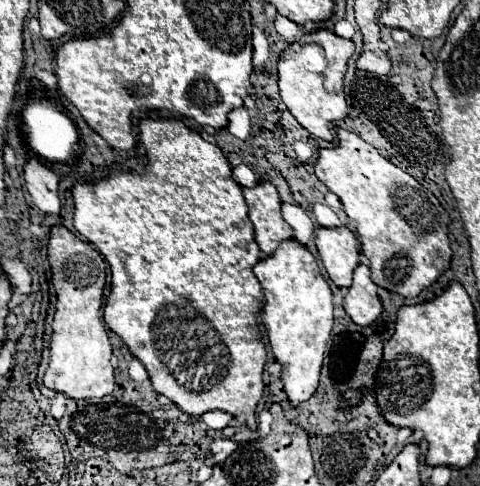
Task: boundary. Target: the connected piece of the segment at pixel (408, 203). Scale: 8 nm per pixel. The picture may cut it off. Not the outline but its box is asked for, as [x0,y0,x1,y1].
[315,128,451,296]

